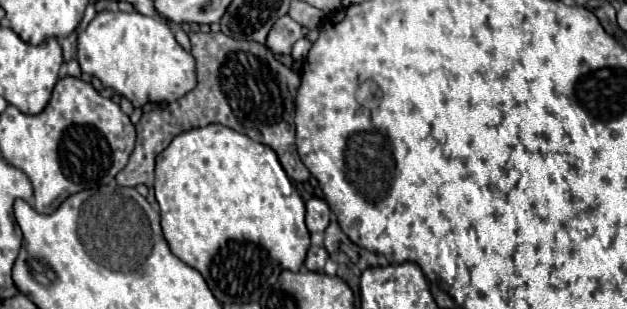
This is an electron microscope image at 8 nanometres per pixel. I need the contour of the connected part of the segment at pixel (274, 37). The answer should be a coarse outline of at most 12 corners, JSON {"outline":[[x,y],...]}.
{"outline":[[281,16],[267,36],[275,54],[291,54],[303,38],[301,24]]}

